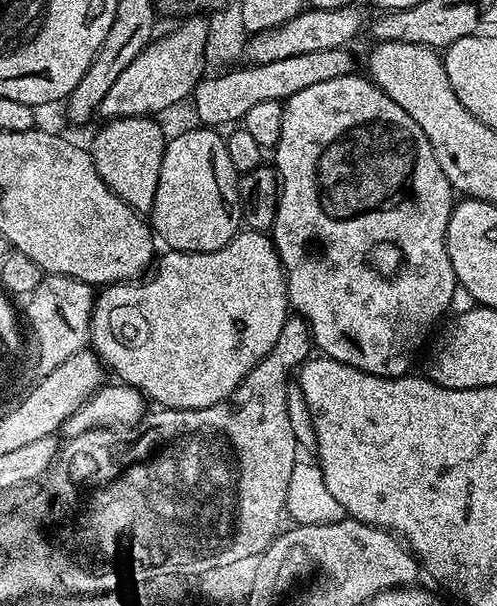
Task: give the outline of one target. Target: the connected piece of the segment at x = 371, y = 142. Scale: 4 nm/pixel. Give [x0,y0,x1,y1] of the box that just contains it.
[269,73,457,378]

